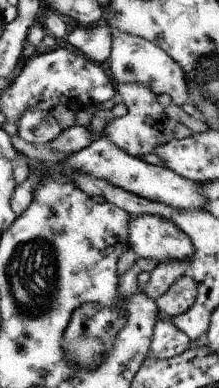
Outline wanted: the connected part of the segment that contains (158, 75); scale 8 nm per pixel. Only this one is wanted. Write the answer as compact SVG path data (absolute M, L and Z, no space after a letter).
M111 29L111 33L110 71L114 75L114 81L120 81L120 83L138 81L142 85L148 85L150 91L154 91L157 96L170 95L172 104L181 106L186 102L190 103L190 93L188 93L188 87L186 87L182 67L159 45L135 35L122 33L118 29Z

